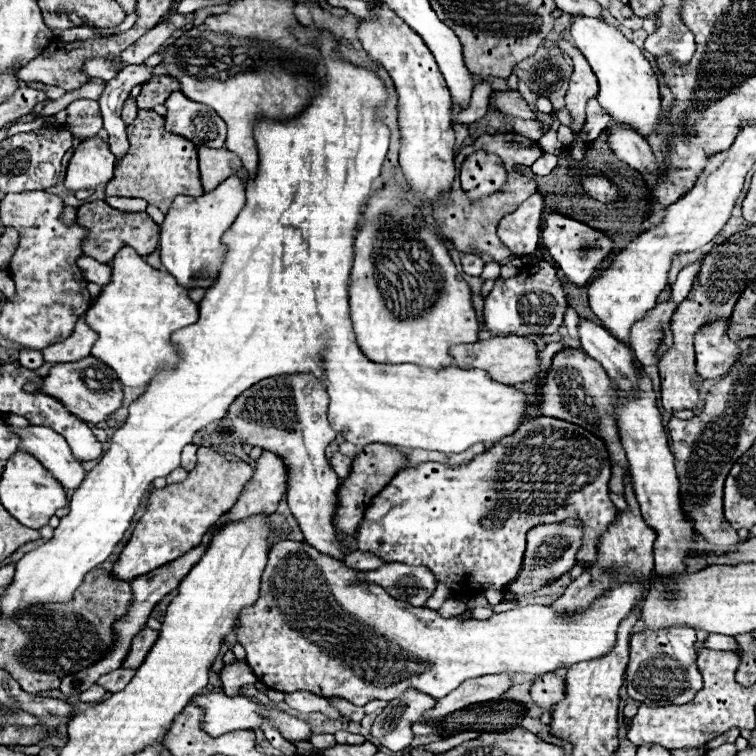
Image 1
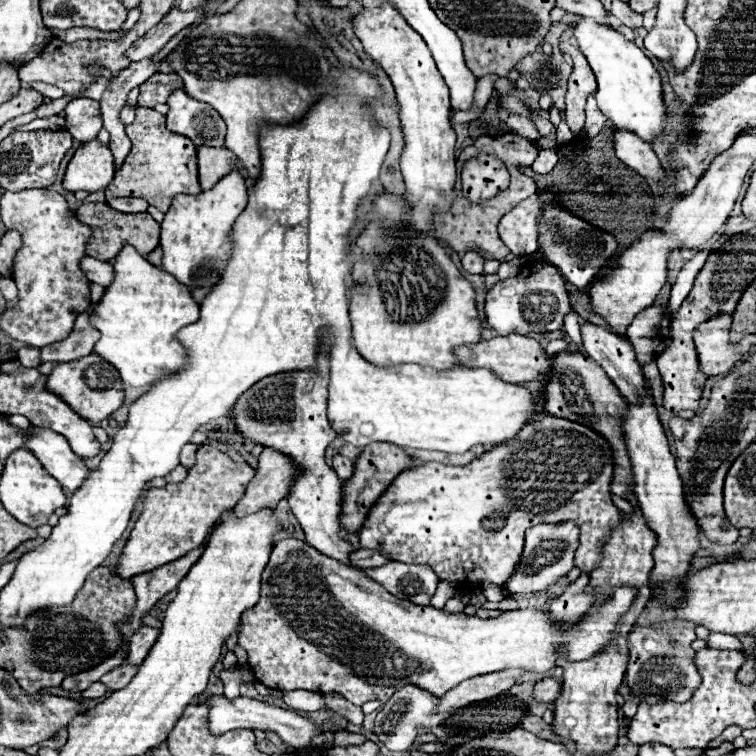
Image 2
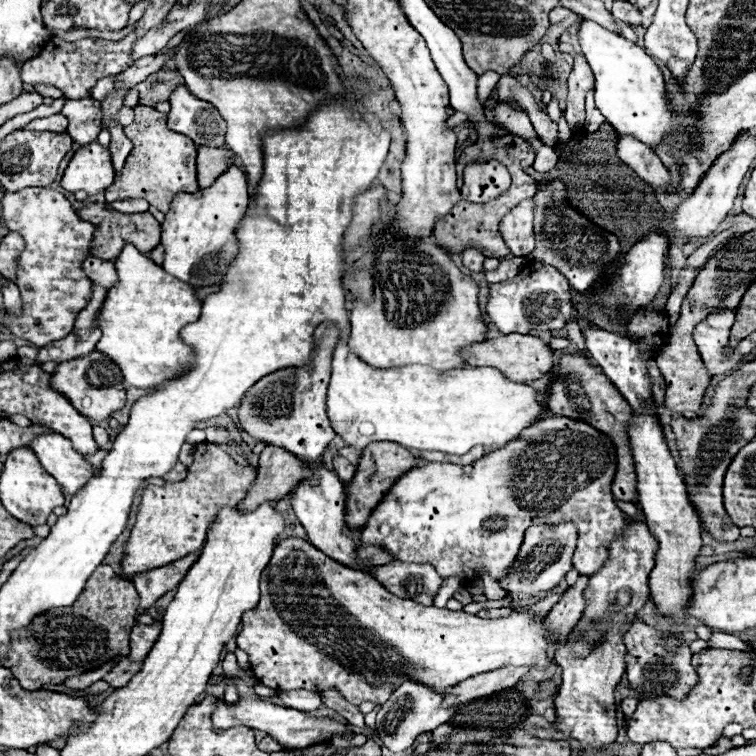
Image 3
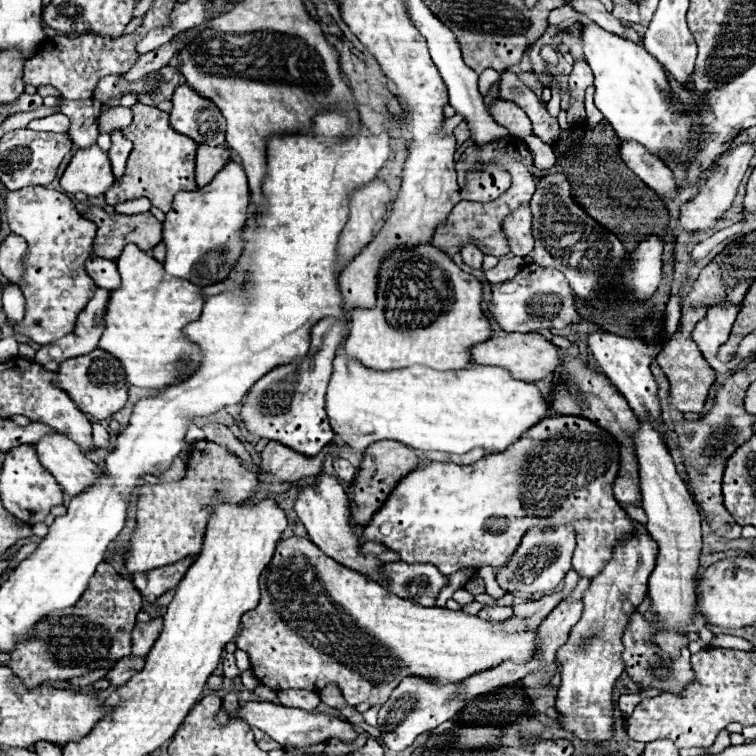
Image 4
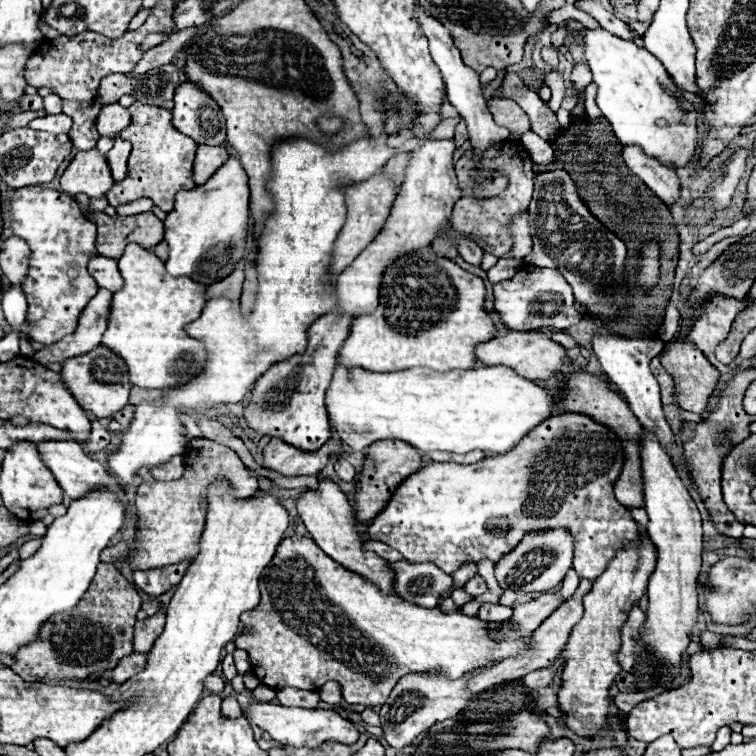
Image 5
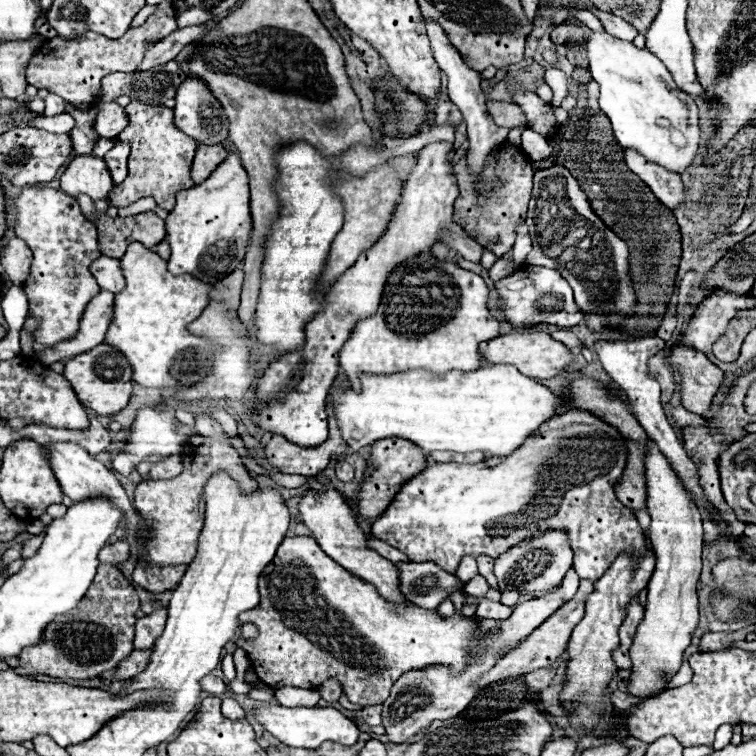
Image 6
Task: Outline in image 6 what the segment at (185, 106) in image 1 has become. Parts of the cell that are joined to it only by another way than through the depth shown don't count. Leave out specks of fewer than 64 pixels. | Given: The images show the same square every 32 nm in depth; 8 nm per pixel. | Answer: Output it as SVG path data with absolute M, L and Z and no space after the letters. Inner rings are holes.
M188 78L176 92L174 124L198 144L220 144L228 136L228 120L220 102L202 80Z

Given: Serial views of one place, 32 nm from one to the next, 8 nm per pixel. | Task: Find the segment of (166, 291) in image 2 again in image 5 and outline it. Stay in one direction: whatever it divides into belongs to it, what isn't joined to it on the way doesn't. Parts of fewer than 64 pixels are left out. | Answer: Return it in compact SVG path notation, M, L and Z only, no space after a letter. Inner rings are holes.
M138 244L126 246L124 254L118 260L118 268L124 278L124 288L120 292L112 294L114 300L110 304L108 328L102 336L102 346L116 352L116 356L120 356L126 362L128 374L130 374L130 384L134 384L134 386L164 390L170 386L190 382L196 374L202 372L206 352L204 352L202 342L188 338L188 334L184 332L184 326L194 322L200 316L200 310L206 304L206 294L204 294L206 286L196 284L186 276L176 278L176 276L166 274L164 262L158 260L150 250L140 248Z

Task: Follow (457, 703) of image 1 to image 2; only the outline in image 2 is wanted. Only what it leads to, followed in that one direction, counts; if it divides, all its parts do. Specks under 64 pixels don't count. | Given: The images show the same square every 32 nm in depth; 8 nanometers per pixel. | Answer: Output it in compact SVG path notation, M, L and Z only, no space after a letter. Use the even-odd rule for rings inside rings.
M502 670L502 672L482 674L482 676L464 680L458 688L454 688L446 696L442 696L436 712L454 712L472 702L496 698L496 696L504 694L506 690L510 690L516 684L516 678L520 674L522 674L522 670Z

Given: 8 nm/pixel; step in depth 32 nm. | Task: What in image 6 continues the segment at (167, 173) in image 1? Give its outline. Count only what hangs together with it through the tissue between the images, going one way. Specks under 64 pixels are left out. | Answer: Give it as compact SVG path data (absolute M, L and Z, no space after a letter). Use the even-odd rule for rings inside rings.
M132 102L126 106L126 112L130 124L118 134L118 140L128 142L132 148L128 158L128 178L122 184L112 188L112 192L108 194L108 202L110 206L122 208L140 198L152 196L160 208L170 212L174 208L176 192L194 186L190 178L190 168L198 144L196 140L192 140L190 136L186 136L174 126L172 108Z

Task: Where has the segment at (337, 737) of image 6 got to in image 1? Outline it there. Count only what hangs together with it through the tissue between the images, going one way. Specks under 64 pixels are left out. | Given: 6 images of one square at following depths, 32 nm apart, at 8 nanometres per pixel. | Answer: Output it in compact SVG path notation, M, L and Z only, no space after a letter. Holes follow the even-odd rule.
M224 692L200 694L192 698L192 704L204 710L202 728L210 736L220 736L224 732L242 730L242 728L260 728L262 718L258 716L258 704L250 702L244 696L226 696ZM264 708L266 712L266 720L280 730L280 734L290 740L292 744L296 742L304 742L308 736L310 736L310 726L290 714L284 714L284 712L278 712L278 710L268 710Z

